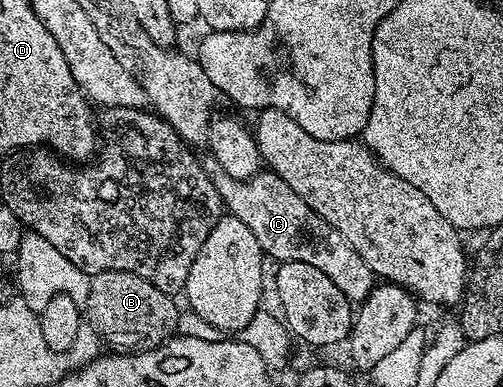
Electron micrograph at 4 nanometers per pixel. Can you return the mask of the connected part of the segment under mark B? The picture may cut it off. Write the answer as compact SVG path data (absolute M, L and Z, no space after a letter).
M107 270L91 275L92 283L88 293L86 303L86 320L94 327L101 343L110 345L120 352L139 352L141 350L153 350L156 346L161 346L169 338L177 333L181 307L176 307L177 299L171 294L162 292L150 280L138 276L134 272L125 270Z

